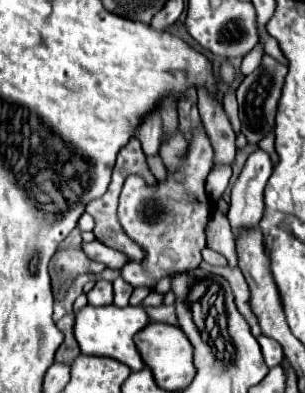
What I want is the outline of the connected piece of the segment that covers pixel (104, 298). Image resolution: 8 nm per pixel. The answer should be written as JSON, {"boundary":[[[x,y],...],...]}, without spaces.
{"boundary":[[[97,281],[95,287],[87,293],[87,299],[91,305],[111,305],[113,303],[113,285],[109,281]]]}

